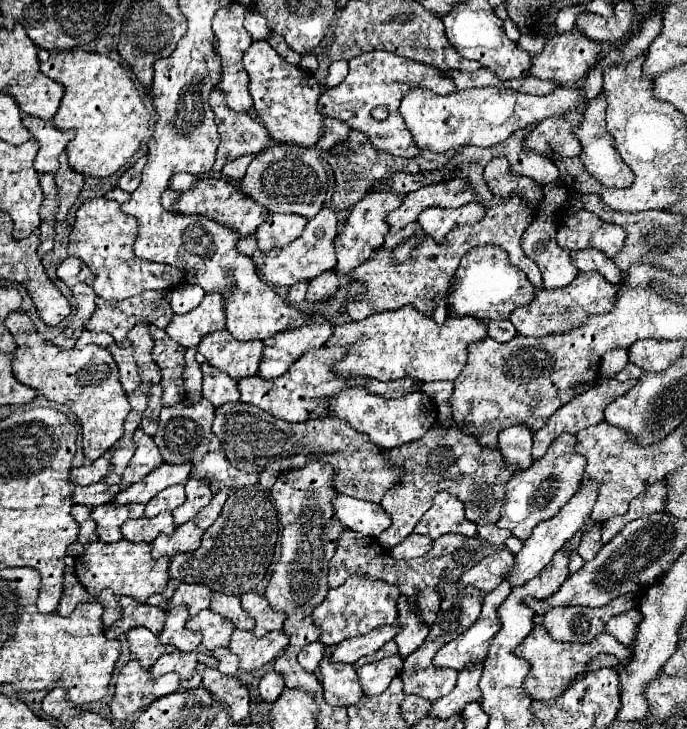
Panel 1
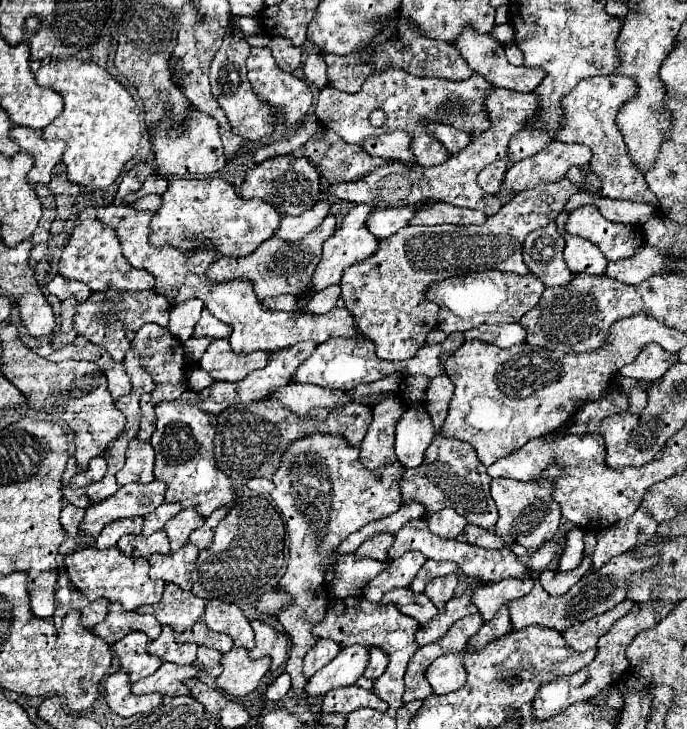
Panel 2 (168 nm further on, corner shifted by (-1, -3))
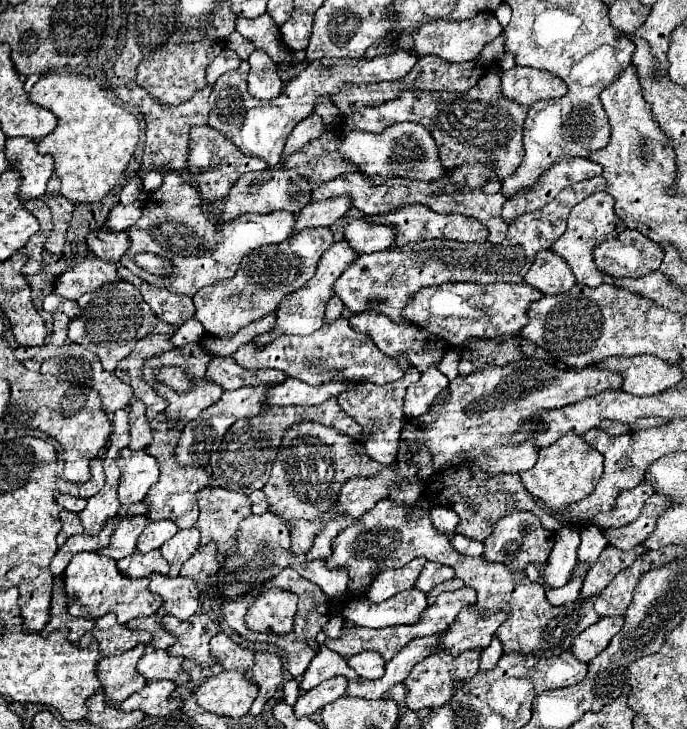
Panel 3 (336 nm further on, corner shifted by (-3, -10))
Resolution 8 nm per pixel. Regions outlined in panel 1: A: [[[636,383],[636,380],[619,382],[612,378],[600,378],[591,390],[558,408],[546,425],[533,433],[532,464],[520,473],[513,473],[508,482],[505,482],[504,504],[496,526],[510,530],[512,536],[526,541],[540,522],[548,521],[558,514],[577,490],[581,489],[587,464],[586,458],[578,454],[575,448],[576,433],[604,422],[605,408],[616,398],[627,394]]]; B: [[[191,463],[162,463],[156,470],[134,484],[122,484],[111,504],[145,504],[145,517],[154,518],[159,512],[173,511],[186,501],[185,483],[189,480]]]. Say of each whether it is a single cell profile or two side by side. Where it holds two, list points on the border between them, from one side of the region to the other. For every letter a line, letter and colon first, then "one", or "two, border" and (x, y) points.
A: two, border (574, 435), (566, 431), (560, 433), (549, 444), (545, 454), (533, 461)
B: two, border (184, 483), (176, 483), (162, 489), (145, 504)

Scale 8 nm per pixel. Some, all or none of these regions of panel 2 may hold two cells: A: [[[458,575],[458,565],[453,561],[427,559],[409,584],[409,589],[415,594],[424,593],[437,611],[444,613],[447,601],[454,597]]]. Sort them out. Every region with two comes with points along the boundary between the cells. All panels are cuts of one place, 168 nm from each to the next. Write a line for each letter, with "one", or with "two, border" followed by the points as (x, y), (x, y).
A: two, border (458, 573), (450, 572), (433, 578), (424, 587), (424, 592)

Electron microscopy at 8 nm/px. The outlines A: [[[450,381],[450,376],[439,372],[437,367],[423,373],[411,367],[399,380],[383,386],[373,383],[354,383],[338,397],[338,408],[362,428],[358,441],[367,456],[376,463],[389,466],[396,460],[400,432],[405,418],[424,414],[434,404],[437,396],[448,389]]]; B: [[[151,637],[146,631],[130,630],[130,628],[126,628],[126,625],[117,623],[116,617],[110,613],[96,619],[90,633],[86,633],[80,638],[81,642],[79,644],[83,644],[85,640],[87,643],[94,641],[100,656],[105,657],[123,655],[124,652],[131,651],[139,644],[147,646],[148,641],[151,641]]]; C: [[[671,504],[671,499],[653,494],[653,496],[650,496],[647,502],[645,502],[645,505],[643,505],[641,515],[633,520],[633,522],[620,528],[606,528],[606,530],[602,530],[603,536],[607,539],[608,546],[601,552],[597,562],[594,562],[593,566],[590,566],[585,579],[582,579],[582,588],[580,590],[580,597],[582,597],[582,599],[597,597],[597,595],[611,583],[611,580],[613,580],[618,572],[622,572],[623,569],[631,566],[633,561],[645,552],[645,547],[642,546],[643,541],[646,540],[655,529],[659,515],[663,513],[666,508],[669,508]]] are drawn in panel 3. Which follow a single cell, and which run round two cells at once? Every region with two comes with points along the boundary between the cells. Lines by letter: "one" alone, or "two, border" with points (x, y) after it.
A: two, border (421, 373), (419, 379), (414, 381), (405, 390), (403, 399), (403, 413), (405, 417)
B: one
C: two, border (641, 544), (638, 543), (628, 550), (620, 550), (617, 547), (608, 546)

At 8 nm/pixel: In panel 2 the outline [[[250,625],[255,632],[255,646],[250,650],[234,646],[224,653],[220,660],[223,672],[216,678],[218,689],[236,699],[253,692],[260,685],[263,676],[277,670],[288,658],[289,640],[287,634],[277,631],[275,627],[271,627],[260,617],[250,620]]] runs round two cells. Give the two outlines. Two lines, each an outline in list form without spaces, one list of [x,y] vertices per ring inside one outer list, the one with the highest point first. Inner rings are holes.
[[[260,617],[250,620],[251,628],[255,632],[255,646],[249,650],[252,658],[272,657],[270,672],[277,670],[280,665],[286,662],[288,658],[289,640],[288,636],[275,627],[271,627]]]
[[[234,646],[221,657],[223,672],[216,686],[236,699],[254,691],[271,670],[272,657],[252,658],[245,647]]]

